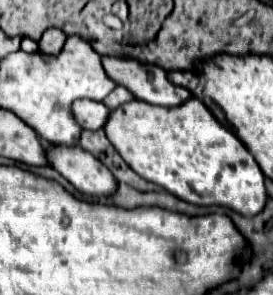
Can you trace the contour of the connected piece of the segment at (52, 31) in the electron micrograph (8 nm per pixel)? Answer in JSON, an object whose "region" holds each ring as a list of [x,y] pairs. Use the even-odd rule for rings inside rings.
{"region":[[[50,27],[50,29],[44,31],[44,35],[42,35],[42,39],[38,41],[38,45],[40,45],[40,51],[42,51],[42,53],[56,55],[58,49],[64,47],[64,41],[66,41],[66,35],[64,35],[60,29]]]}

